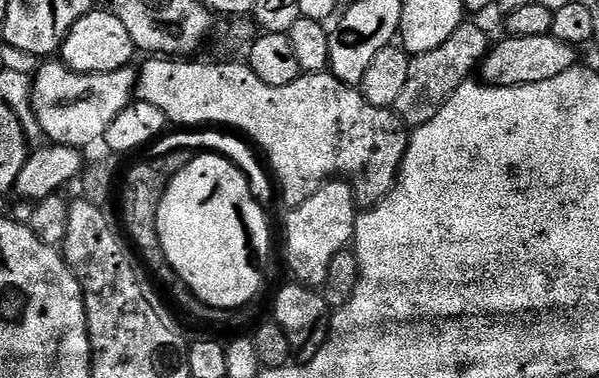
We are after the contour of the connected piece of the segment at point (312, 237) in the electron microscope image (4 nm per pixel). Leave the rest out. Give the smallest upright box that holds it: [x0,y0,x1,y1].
[287,180,357,288]

